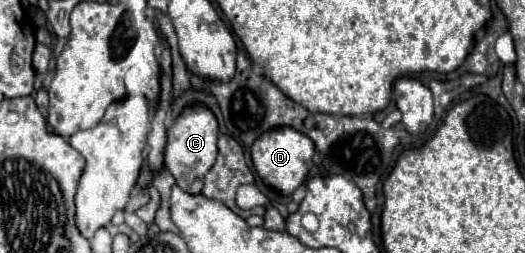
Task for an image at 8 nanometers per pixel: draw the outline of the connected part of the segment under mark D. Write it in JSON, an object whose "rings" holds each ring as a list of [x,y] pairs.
{"rings":[[[293,127],[271,129],[263,135],[259,135],[259,139],[255,139],[255,143],[251,145],[251,161],[253,161],[259,177],[267,185],[281,191],[283,195],[291,195],[299,185],[305,183],[307,173],[313,165],[313,161],[311,161],[313,153],[315,153],[315,143]]]}

